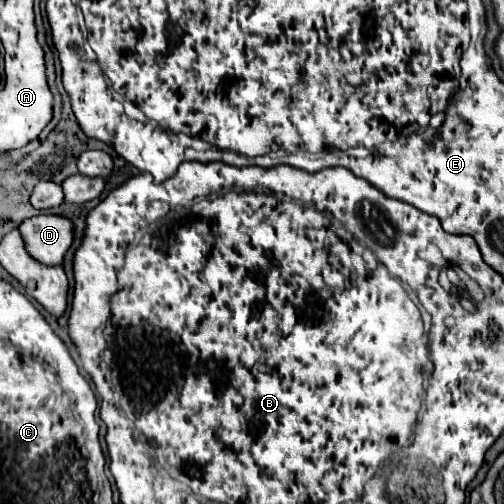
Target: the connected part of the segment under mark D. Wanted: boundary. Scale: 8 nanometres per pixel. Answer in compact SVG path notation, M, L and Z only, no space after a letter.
M38 213L38 215L30 217L30 219L26 219L20 225L20 233L22 233L24 241L26 241L28 253L34 259L38 259L40 263L46 263L46 265L62 263L66 251L74 243L74 223L68 217L62 217L62 215L56 215L56 213Z

